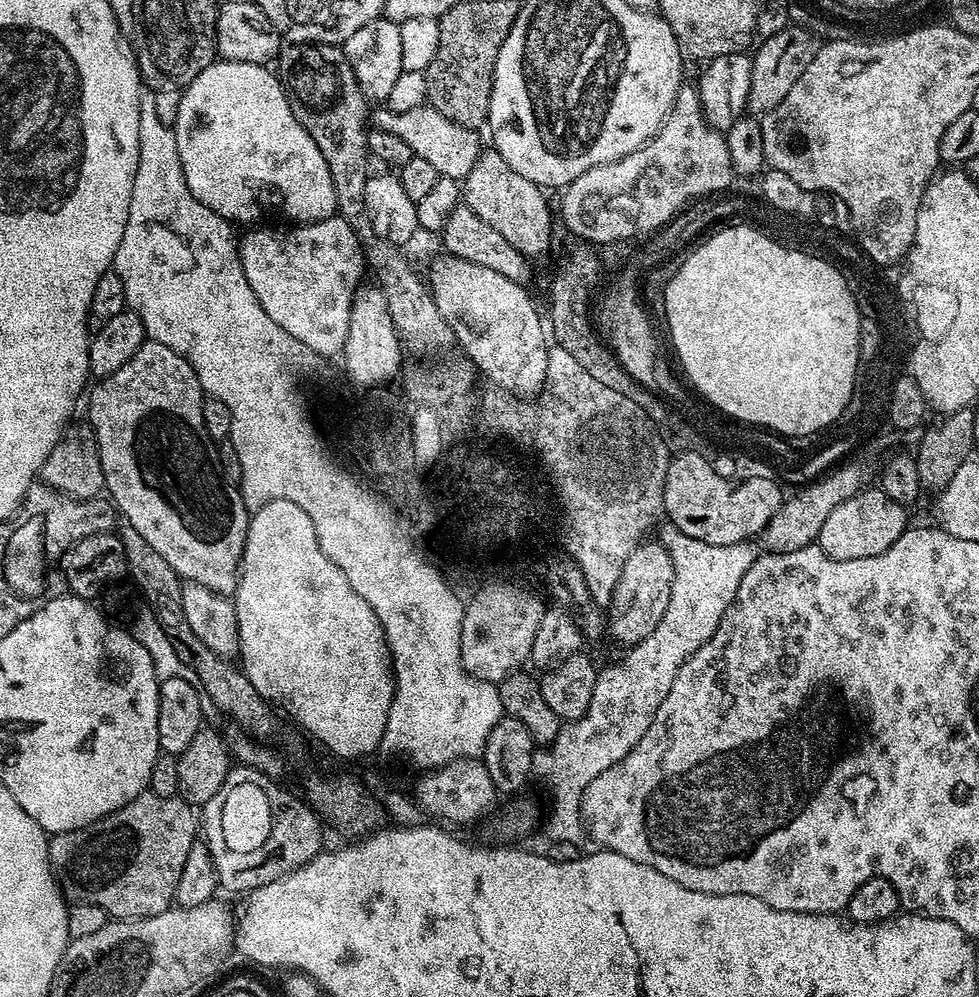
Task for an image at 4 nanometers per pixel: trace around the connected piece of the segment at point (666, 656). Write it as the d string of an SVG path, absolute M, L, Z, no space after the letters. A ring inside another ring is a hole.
M671 526L665 528L660 540L672 559L672 576L670 572L664 613L649 636L630 648L631 652L640 652L640 656L644 656L644 664L636 664L636 668L644 668L644 676L640 676L640 680L656 680L656 672L660 672L660 684L656 684L660 700L666 698L680 667L712 637L722 614L736 597L740 579L758 558L758 552L748 542L707 544ZM724 576L728 576L728 580L724 580Z

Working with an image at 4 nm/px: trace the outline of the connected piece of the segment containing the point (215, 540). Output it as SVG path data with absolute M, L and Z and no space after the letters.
M145 342L142 347L118 370L114 370L109 376L103 377L100 384L92 392L92 401L88 404L87 423L91 424L96 431L96 441L100 446L100 461L104 471L104 488L110 497L111 503L118 509L119 515L126 519L127 527L138 530L166 562L176 571L181 581L189 584L204 586L211 592L217 592L221 596L228 598L235 593L240 565L244 558L244 543L248 537L248 521L250 519L250 509L244 504L244 497L241 496L239 487L224 475L220 467L220 457L217 445L206 434L206 426L202 422L202 405L206 399L206 393L200 387L200 380L196 376L195 370L188 365L187 360L183 360L170 346L162 346L155 342Z

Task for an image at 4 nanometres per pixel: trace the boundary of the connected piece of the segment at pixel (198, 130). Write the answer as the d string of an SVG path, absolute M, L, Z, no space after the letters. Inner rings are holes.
M233 60L217 62L183 89L174 131L184 177L194 198L237 225L255 225L264 212L281 212L292 222L337 215L330 166L294 118L284 85L270 69Z

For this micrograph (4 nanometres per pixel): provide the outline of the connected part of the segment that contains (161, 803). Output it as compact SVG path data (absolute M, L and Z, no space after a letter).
M145 790L141 792L139 796L135 796L128 804L123 804L118 810L106 814L102 819L96 820L93 824L87 824L81 828L70 830L69 832L55 833L48 841L52 867L65 885L67 885L66 883L72 884L74 891L81 891L79 896L81 901L93 902L102 906L102 908L108 912L109 917L122 920L141 920L144 916L157 916L173 907L176 899L176 887L182 878L182 870L186 866L186 858L190 858L190 850L198 842L198 816L197 813L195 816L192 812L195 812L193 805L181 800L179 795L174 795L170 798L158 798L151 790Z

